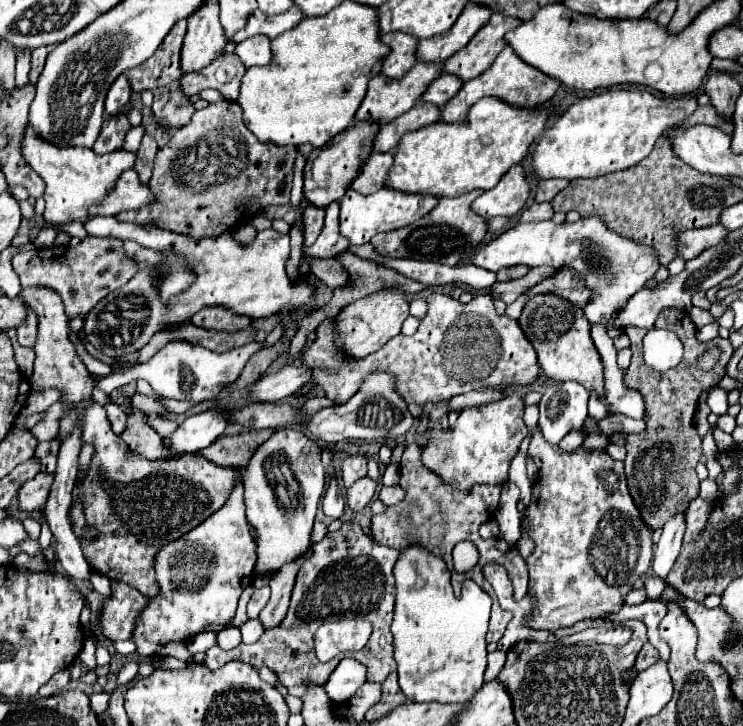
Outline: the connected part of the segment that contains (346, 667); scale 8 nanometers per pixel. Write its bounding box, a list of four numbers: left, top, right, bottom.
[326,657,366,703]

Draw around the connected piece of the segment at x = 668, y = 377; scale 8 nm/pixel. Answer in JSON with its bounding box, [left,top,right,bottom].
[624,309,726,529]

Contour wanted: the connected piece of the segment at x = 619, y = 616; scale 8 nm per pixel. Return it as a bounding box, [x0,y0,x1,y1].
[602,599,670,661]

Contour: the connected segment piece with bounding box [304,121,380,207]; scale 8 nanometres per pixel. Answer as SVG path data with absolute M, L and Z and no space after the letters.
M358 121L334 139L330 139L324 147L316 147L308 159L306 159L306 169L304 169L304 195L310 203L318 207L326 207L332 201L338 201L354 177L360 173L364 161L370 157L374 151L374 139L378 135L378 123L376 121Z

